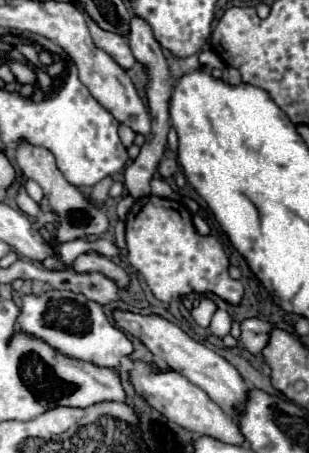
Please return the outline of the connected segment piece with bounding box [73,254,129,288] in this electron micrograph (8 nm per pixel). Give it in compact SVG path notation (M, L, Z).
M81 254L73 262L73 270L77 274L91 274L101 272L107 278L111 278L119 288L129 288L129 276L123 266L115 264L111 258L105 258L101 254Z

